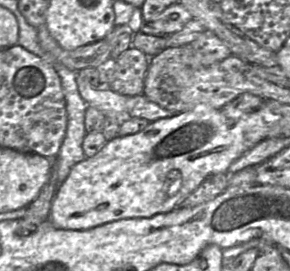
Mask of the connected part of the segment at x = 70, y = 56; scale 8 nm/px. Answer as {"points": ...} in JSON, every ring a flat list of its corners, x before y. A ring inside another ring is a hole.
{"points":[[45,24,36,28,41,47,69,70,78,72,88,67,97,68,111,55,117,38,128,30,127,25,115,26,114,29,98,42,81,46,75,50,64,50,50,35]]}

